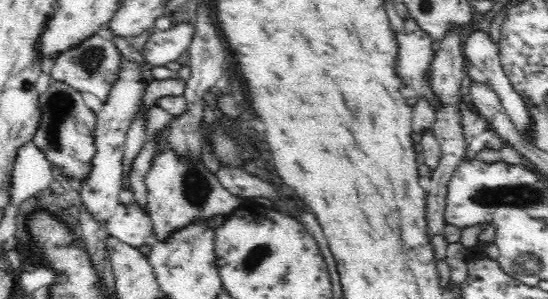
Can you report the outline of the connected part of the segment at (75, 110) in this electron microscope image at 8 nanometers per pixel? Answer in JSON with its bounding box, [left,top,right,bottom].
[33,81,97,183]

